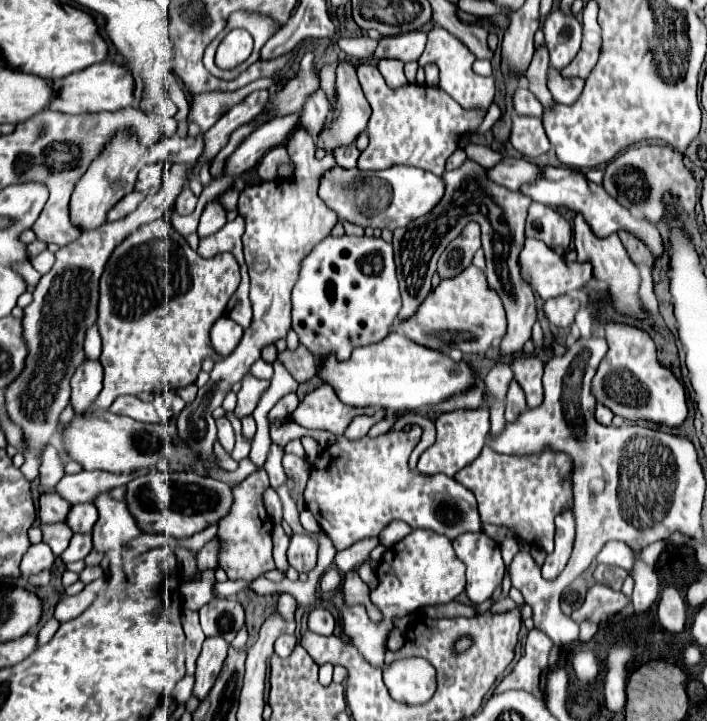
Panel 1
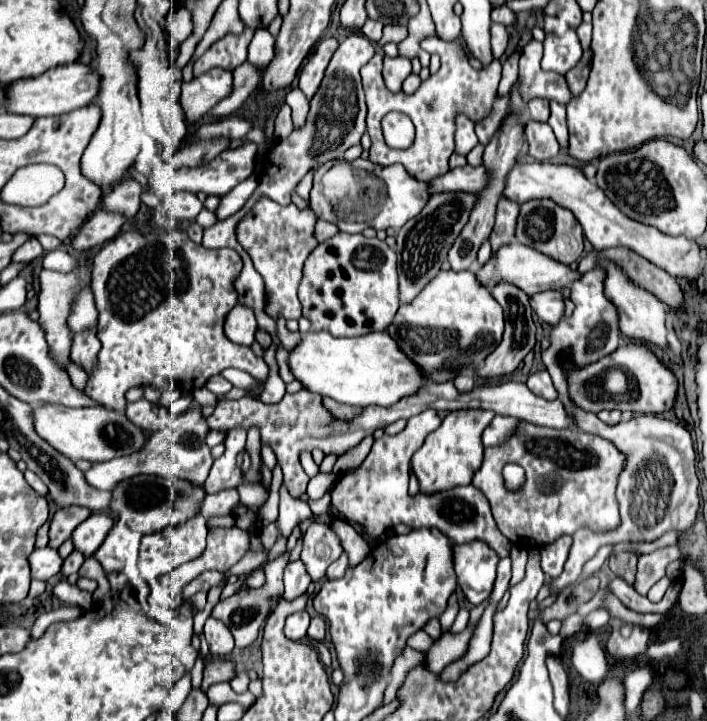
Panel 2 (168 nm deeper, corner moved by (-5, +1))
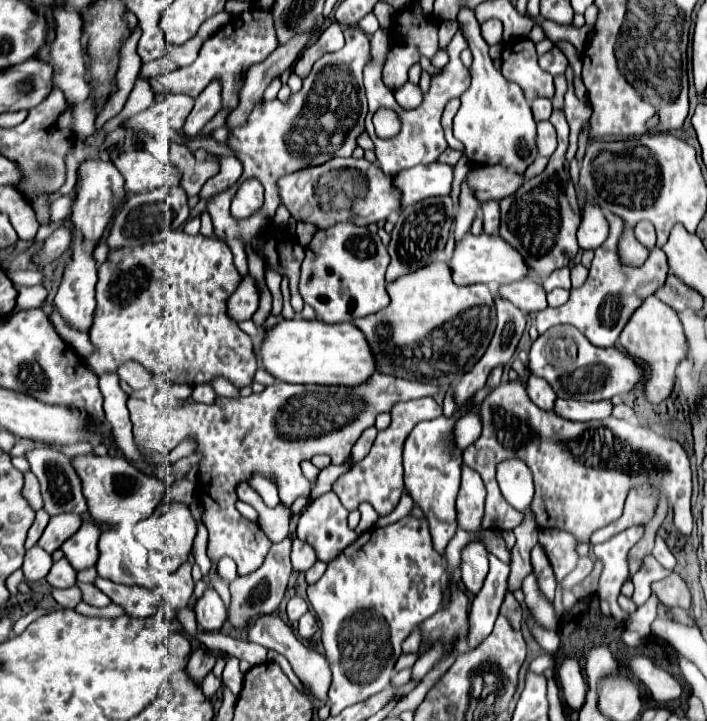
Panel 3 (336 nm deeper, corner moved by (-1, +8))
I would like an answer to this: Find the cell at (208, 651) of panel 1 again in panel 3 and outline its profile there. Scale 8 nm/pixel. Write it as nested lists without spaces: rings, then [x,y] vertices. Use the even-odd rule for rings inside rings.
[[[207,587],[205,593],[197,599],[195,615],[197,615],[197,625],[203,631],[219,631],[223,627],[227,611],[223,607],[219,593],[213,587]]]

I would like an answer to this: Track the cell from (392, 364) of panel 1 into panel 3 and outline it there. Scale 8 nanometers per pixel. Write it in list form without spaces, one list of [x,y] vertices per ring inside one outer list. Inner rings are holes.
[[[301,317],[281,319],[275,327],[261,333],[255,341],[255,355],[261,365],[279,381],[313,383],[313,385],[361,385],[377,371],[365,335],[353,323],[325,323],[319,319],[307,321]]]

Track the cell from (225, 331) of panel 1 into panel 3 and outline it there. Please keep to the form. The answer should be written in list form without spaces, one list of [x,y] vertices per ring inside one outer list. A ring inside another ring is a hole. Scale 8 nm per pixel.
[[[251,275],[243,277],[243,281],[237,287],[237,291],[227,301],[229,317],[235,319],[237,323],[245,321],[245,319],[251,319],[251,315],[257,311],[257,305],[259,305],[257,281]]]

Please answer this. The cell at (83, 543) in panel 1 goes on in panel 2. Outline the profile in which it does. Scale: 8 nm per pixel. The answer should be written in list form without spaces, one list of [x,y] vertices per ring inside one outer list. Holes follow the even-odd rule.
[[[71,552],[67,558],[65,558],[65,564],[63,564],[63,570],[61,574],[63,576],[69,576],[73,572],[77,572],[81,568],[81,564],[85,562],[85,556],[83,554],[77,554],[77,552]]]

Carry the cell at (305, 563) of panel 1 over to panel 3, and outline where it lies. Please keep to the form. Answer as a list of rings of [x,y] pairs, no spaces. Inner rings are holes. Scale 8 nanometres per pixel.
[[[329,491],[317,497],[299,517],[297,537],[311,543],[317,551],[317,559],[331,561],[357,537],[347,527],[347,509],[343,509],[339,497]]]

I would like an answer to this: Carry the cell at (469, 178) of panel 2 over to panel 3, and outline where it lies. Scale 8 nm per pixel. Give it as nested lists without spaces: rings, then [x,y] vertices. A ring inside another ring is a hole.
[[[439,161],[431,165],[417,165],[391,177],[391,183],[401,191],[401,209],[407,205],[415,205],[427,197],[449,195],[451,181],[453,167]]]

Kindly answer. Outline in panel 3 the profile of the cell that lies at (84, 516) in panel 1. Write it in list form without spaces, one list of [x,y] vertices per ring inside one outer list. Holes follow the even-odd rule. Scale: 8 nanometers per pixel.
[[[83,523],[81,529],[63,543],[61,551],[65,553],[65,559],[71,563],[75,571],[95,567],[95,561],[99,557],[97,539],[99,539],[99,527],[95,523]]]

